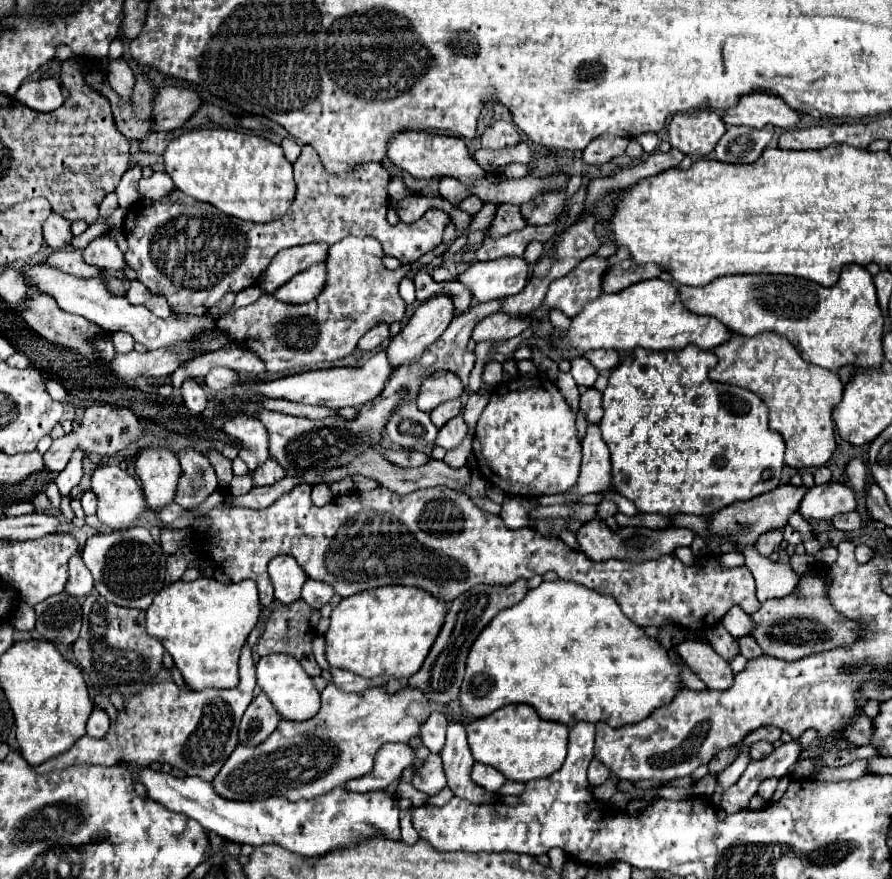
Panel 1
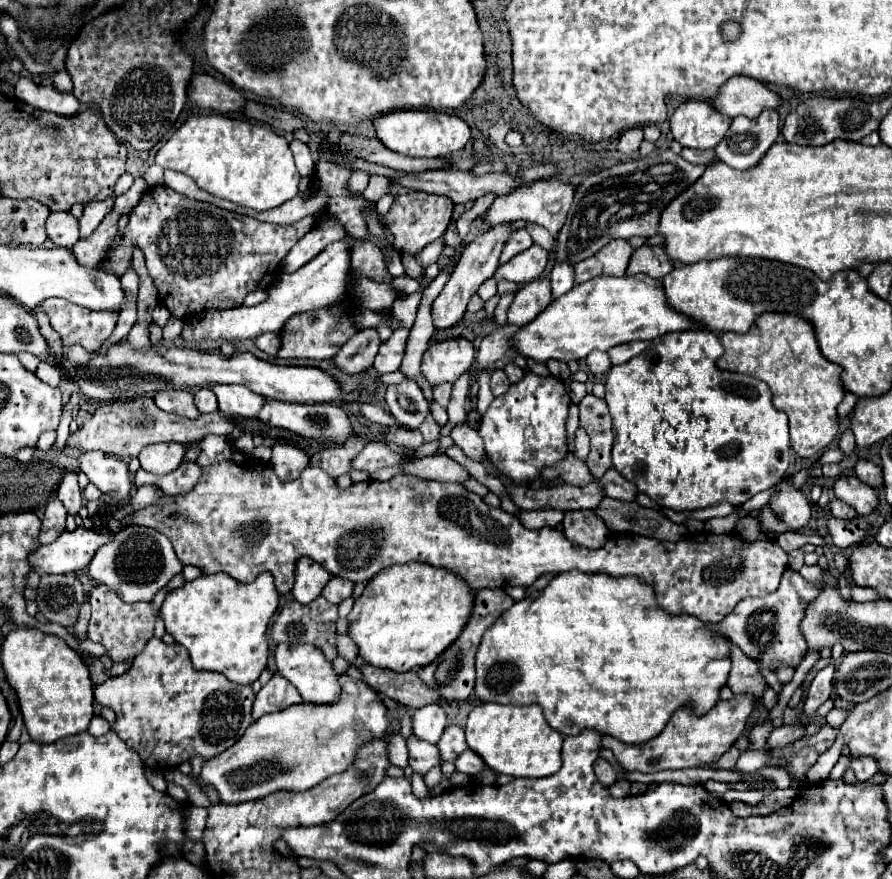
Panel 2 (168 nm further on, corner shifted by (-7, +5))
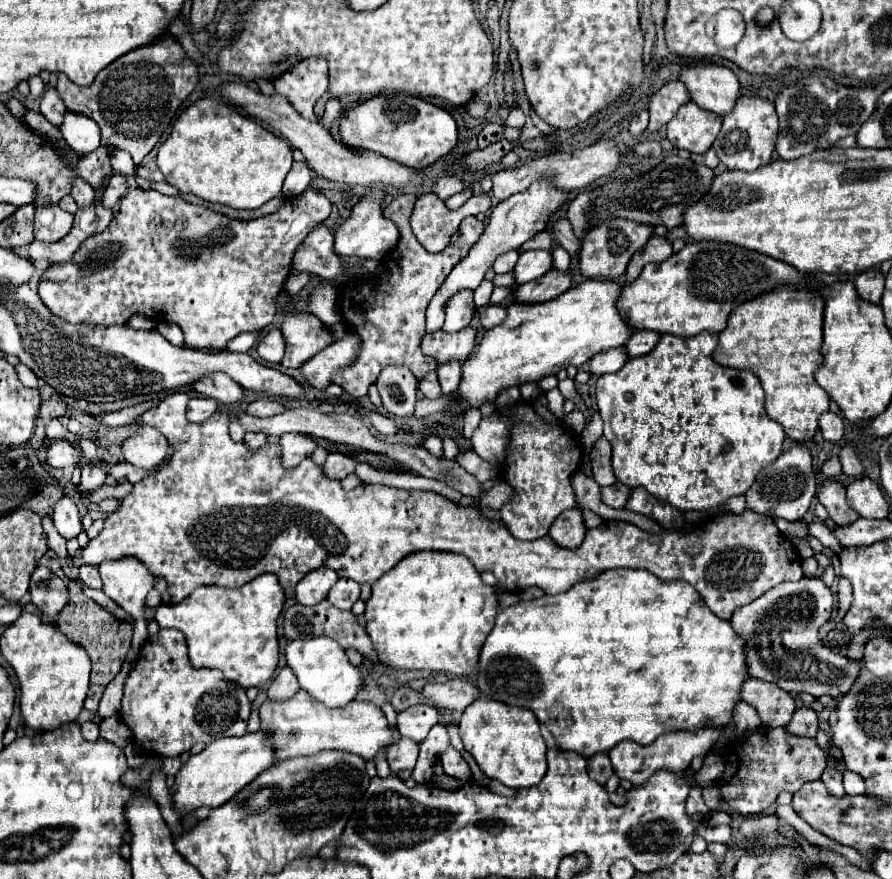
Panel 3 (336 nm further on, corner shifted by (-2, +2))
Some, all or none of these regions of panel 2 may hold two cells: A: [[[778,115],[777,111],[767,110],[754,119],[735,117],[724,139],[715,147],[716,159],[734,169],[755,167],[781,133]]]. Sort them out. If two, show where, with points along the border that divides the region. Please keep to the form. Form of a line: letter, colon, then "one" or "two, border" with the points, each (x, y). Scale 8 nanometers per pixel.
A: one

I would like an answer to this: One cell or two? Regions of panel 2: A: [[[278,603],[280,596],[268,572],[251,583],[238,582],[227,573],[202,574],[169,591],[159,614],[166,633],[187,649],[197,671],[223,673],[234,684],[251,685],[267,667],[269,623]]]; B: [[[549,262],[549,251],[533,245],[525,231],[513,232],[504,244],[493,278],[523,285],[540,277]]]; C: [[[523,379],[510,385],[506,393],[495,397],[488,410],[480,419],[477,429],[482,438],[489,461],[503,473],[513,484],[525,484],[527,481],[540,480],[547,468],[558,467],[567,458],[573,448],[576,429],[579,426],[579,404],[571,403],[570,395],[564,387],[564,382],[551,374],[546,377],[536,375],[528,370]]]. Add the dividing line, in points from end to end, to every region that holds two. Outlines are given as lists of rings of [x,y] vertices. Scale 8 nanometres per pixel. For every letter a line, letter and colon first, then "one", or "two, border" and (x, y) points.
A: one
B: two, border (532, 243), (523, 251), (516, 253), (507, 261), (499, 264)
C: two, border (571, 403), (568, 407), (566, 422), (567, 443), (570, 449)

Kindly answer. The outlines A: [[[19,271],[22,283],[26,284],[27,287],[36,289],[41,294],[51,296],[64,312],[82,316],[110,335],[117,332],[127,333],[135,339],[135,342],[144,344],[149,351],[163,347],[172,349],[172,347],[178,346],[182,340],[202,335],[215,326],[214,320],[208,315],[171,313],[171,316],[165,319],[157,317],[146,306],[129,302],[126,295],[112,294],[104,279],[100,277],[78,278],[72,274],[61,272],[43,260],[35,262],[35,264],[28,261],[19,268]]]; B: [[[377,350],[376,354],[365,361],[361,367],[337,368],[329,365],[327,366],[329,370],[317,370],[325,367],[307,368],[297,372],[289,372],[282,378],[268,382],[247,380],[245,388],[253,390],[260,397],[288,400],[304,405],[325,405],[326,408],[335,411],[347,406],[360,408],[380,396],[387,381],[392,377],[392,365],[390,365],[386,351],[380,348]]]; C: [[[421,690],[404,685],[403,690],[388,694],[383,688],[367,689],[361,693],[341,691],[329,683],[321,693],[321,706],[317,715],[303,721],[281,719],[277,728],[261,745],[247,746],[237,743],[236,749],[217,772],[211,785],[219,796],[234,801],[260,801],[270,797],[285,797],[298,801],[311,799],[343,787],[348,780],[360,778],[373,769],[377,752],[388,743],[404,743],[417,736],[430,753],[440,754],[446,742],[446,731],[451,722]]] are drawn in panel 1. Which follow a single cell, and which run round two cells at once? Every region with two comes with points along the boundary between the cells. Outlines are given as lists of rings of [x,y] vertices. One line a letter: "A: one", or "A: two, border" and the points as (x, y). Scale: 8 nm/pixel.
A: one
B: one
C: two, border (433, 707), (420, 724), (418, 736)

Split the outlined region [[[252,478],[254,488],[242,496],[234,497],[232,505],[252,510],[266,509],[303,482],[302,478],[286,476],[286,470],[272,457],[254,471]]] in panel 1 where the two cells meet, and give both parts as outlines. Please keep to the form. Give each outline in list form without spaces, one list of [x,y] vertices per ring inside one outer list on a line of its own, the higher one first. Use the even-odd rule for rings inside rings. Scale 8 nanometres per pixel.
[[[270,457],[254,471],[252,483],[254,486],[273,485],[275,482],[280,482],[284,476],[286,476],[286,470]]]
[[[284,476],[280,482],[275,482],[273,485],[254,486],[250,492],[234,497],[232,505],[252,510],[266,509],[302,482],[302,478]]]

